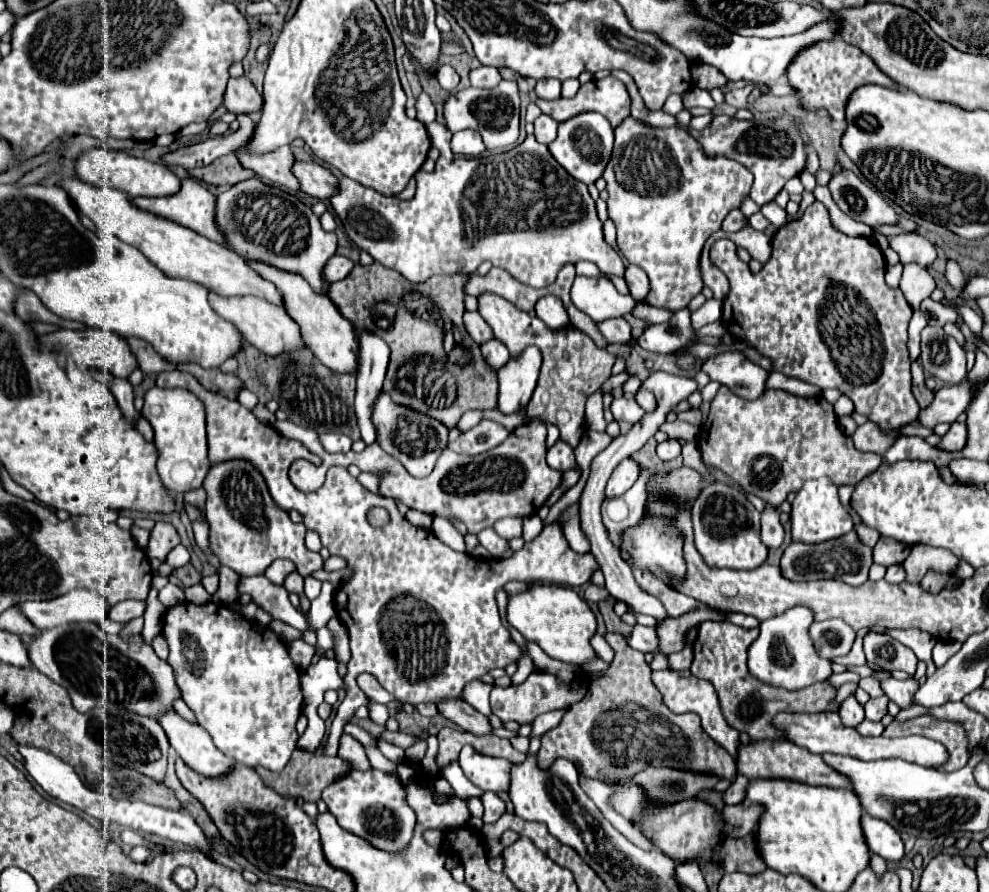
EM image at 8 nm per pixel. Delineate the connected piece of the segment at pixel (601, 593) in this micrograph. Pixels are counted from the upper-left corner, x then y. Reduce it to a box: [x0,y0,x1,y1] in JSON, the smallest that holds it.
[584,585,608,603]

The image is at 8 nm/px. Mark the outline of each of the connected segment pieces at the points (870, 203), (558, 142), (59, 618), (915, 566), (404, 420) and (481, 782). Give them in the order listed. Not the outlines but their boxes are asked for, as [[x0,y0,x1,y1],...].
[[828,171,898,229],[548,113,614,185],[20,589,110,629],[904,543,958,583],[372,393,448,477],[460,746,512,791]]

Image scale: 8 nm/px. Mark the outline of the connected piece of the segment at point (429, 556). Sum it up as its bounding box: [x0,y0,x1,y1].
[158,371,600,755]

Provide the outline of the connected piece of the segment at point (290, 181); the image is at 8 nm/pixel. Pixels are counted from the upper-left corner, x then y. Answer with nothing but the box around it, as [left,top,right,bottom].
[236,147,298,193]

